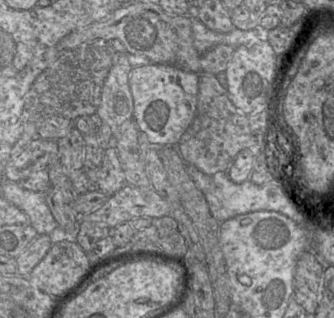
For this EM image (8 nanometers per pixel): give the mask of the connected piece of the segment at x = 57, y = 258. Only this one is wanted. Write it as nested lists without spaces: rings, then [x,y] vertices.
[[[61,241],[51,246],[28,280],[36,289],[56,298],[77,286],[92,268],[87,253],[76,241]]]

